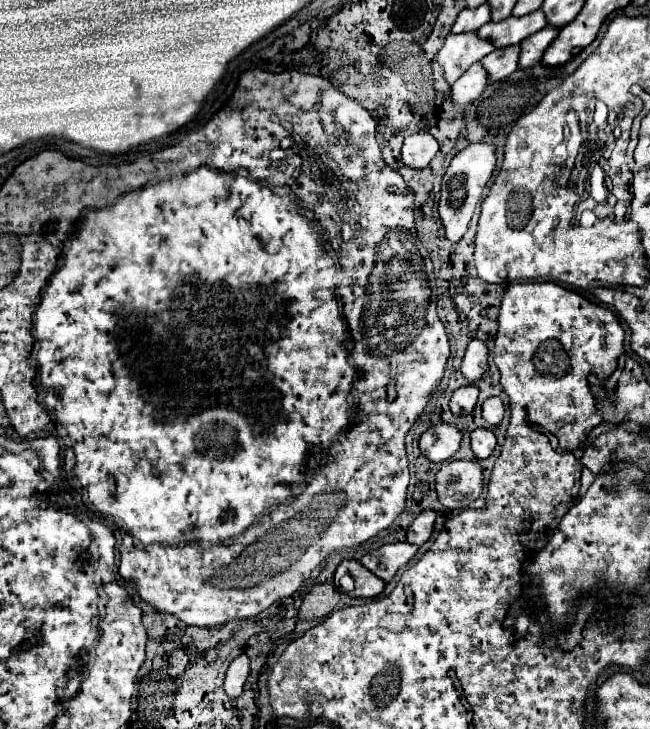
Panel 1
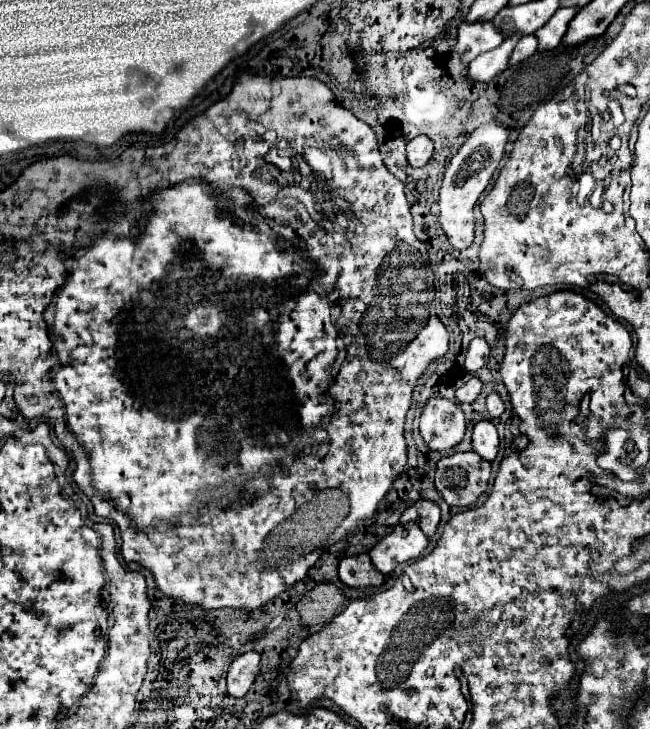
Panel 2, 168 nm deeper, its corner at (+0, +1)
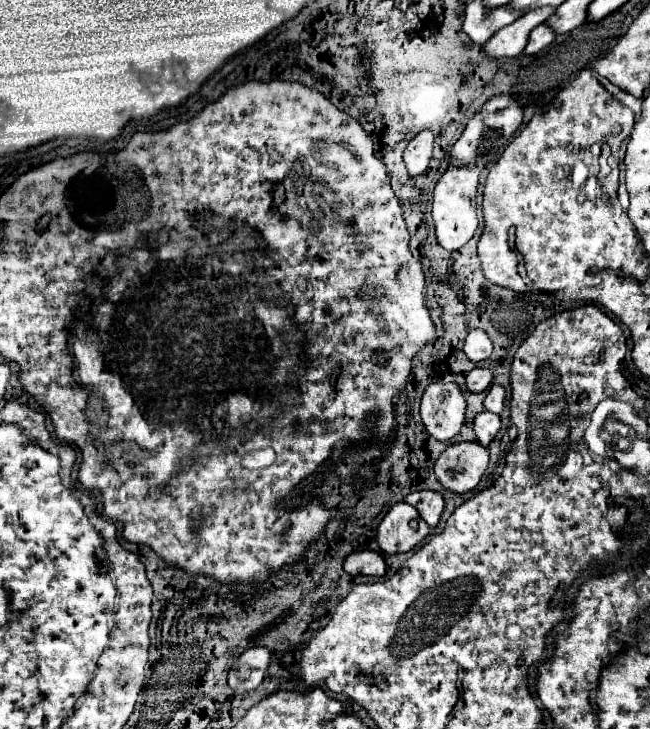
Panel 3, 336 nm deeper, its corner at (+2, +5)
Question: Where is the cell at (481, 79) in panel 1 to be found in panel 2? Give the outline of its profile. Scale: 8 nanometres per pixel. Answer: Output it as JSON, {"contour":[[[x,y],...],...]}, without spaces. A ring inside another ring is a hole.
{"contour":[[[512,35],[504,39],[504,43],[492,51],[486,51],[478,55],[470,65],[468,65],[468,81],[470,83],[480,83],[488,85],[498,73],[502,73],[508,67],[508,57],[518,43],[520,35]]]}

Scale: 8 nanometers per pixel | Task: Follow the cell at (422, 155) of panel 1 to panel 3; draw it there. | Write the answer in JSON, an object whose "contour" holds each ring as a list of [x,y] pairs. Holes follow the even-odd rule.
{"contour":[[[420,131],[408,143],[404,151],[404,161],[410,175],[422,175],[428,169],[432,157],[432,145],[434,145],[434,135],[430,131]]]}

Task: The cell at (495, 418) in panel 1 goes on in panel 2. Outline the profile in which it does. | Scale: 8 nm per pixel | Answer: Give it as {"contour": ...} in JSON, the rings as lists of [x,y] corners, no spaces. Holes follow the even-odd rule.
{"contour":[[[490,393],[486,397],[486,409],[490,413],[490,417],[500,417],[504,413],[504,403],[502,399],[498,397],[498,393]]]}

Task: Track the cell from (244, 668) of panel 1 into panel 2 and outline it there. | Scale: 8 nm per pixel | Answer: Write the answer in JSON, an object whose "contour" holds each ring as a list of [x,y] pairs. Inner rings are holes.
{"contour":[[[248,651],[244,655],[238,655],[230,669],[228,669],[228,693],[232,697],[242,697],[254,683],[256,675],[260,671],[260,655],[256,651]]]}

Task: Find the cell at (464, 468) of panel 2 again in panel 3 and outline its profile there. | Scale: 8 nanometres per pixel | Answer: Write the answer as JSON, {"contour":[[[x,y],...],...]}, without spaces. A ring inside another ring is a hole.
{"contour":[[[452,443],[446,451],[436,459],[434,471],[438,481],[454,491],[466,493],[474,489],[488,467],[488,449],[480,443]]]}

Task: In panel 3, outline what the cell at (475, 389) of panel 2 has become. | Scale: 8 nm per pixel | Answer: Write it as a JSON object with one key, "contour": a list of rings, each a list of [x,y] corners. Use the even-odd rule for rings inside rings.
{"contour":[[[476,367],[472,369],[468,375],[466,375],[466,387],[472,391],[472,393],[482,393],[486,391],[490,385],[492,385],[492,371],[486,369],[486,367]]]}

